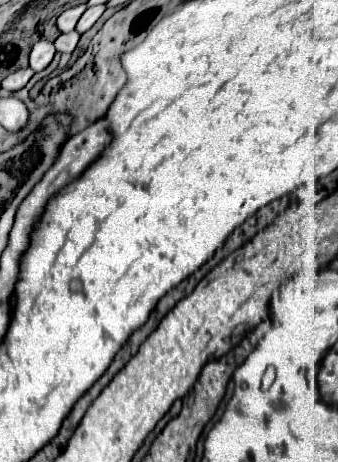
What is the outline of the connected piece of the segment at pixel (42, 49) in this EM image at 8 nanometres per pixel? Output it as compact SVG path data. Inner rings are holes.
M50 40L36 42L34 48L32 48L32 52L30 52L30 68L34 72L44 70L52 62L54 54L56 54L56 48L54 48L54 44Z

